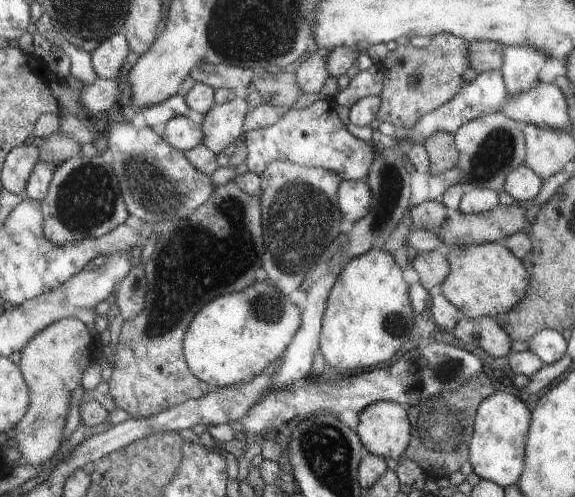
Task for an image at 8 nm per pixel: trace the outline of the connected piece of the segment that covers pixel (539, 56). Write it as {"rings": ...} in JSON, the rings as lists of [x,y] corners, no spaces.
{"rings":[[[504,45],[502,49],[504,53],[500,71],[508,95],[534,89],[534,85],[538,83],[539,71],[549,57],[544,55],[544,51],[528,45]]]}

